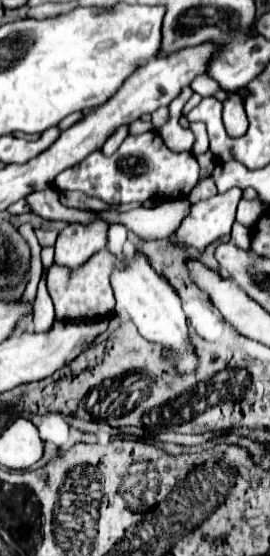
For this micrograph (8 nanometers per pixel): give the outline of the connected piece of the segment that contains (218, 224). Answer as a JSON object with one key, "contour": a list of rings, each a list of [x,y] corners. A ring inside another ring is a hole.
{"contour":[[[233,187],[211,199],[195,203],[191,207],[191,213],[171,235],[171,241],[181,247],[205,249],[211,241],[229,235],[241,195],[243,191]]]}

